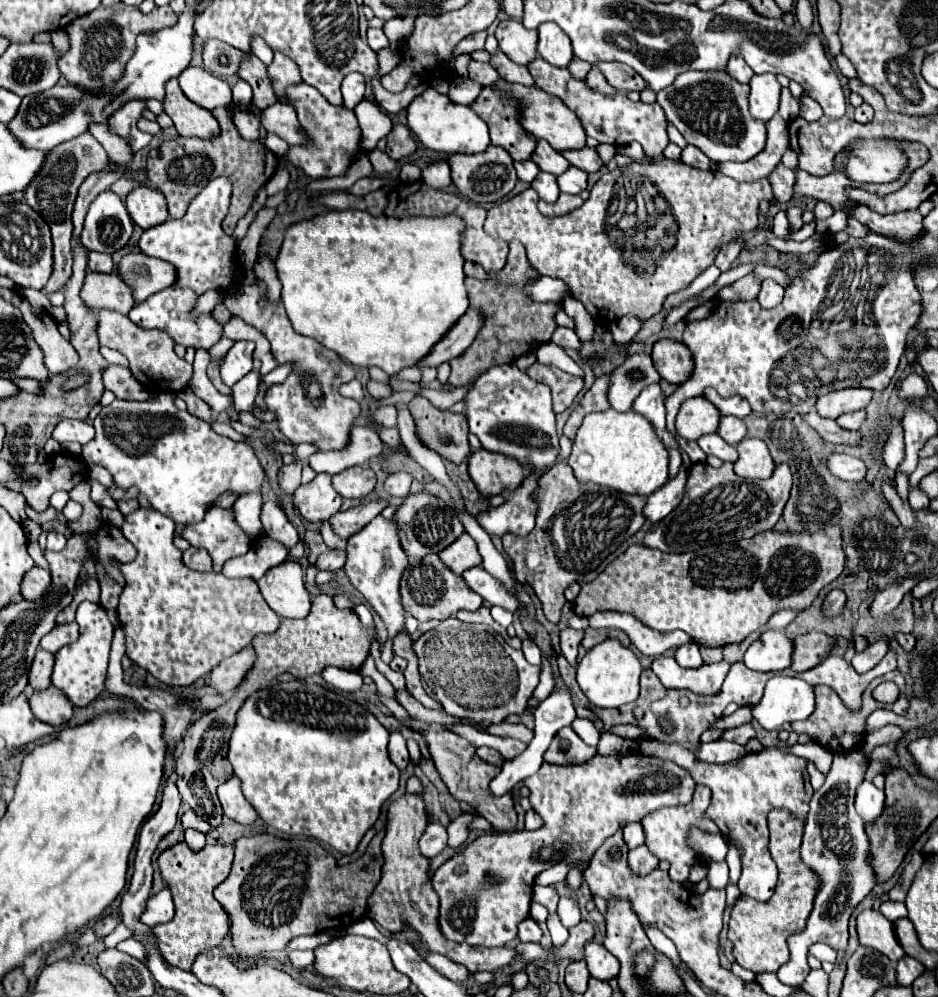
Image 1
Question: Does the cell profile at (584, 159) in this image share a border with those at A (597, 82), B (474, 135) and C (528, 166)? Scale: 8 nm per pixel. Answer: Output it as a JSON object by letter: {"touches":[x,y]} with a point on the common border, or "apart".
{"A":"apart","B":"apart","C":"apart"}

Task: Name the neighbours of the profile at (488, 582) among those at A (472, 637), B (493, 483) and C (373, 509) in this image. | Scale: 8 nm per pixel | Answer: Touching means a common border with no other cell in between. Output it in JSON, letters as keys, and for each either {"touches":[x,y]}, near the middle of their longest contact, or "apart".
{"A":"apart","B":"apart","C":"apart"}

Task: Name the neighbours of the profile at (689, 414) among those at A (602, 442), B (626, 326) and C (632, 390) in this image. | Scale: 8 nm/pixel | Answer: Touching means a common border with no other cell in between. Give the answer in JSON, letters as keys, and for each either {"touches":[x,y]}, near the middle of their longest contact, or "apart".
{"A":"apart","B":"apart","C":"apart"}

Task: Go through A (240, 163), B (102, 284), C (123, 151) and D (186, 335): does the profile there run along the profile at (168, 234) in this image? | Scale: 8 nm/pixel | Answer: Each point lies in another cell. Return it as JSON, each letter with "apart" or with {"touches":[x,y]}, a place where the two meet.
{"A":{"touches":[228,207]},"B":"apart","C":"apart","D":{"touches":[187,288]}}

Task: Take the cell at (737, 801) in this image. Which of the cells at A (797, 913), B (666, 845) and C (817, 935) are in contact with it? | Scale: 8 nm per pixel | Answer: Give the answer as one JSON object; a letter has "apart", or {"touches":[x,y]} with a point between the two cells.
{"A":{"touches":[770,853]},"B":{"touches":[708,805]},"C":{"touches":[809,807]}}

